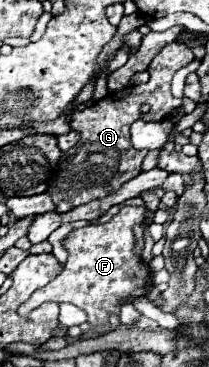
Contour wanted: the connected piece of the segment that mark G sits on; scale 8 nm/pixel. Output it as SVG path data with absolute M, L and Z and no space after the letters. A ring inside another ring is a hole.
M171 42L151 60L149 64L151 80L147 84L129 86L109 98L95 102L93 106L87 106L85 110L75 112L71 120L71 128L81 134L81 142L61 156L55 168L55 174L49 182L49 188L47 188L47 194L57 204L55 206L57 212L69 212L91 200L101 200L113 194L121 184L125 184L127 180L135 178L141 172L141 162L147 150L135 150L131 146L129 126L140 118L147 122L165 118L175 108L181 106L181 100L173 98L171 94L171 78L179 68L191 62L193 58L191 54L193 52L183 42ZM143 104L151 106L147 114L142 114L139 110Z

